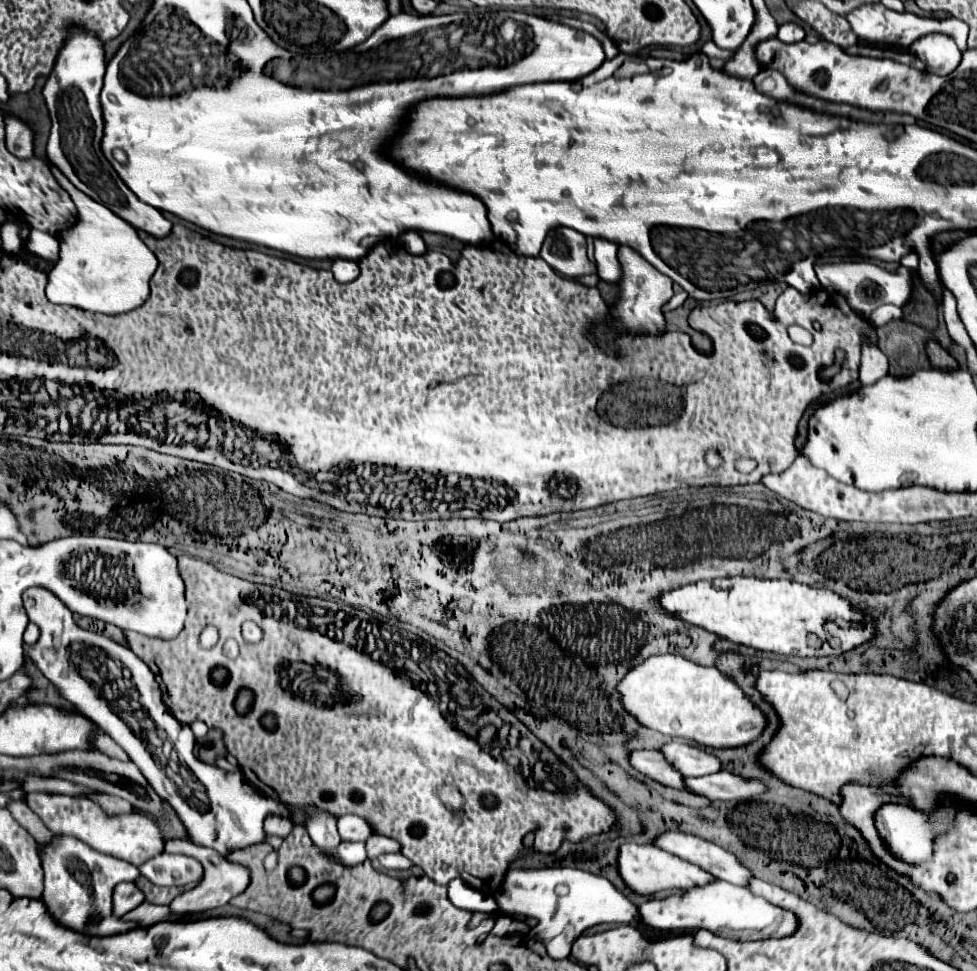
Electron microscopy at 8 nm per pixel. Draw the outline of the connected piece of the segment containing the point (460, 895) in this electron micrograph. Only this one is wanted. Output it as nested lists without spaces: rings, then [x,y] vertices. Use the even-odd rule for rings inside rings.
[[[453,879],[449,883],[449,899],[455,907],[459,909],[467,909],[467,911],[483,911],[483,913],[493,913],[499,911],[499,907],[495,905],[495,899],[483,891],[473,889],[469,883],[465,883],[463,879]]]

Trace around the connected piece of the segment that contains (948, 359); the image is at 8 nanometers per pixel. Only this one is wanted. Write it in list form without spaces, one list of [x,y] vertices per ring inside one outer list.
[[[929,341],[927,353],[929,353],[933,367],[941,367],[941,369],[955,369],[957,367],[957,361],[937,341]]]

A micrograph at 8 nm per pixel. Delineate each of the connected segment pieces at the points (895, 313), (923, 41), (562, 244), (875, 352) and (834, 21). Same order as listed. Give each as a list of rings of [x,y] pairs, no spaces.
[[[889,305],[889,307],[877,307],[875,313],[871,313],[865,321],[869,321],[873,325],[873,329],[877,329],[877,327],[881,327],[893,319],[901,319],[901,309]]]
[[[939,33],[921,37],[909,47],[909,51],[913,51],[927,65],[927,71],[935,75],[953,73],[961,63],[961,51],[957,49],[955,41]]]
[[[559,227],[547,235],[539,257],[557,273],[577,279],[595,273],[595,265],[587,259],[585,237],[573,229]]]
[[[869,339],[861,349],[861,369],[859,369],[859,381],[863,385],[871,385],[875,383],[875,379],[879,379],[881,375],[885,375],[889,371],[889,363],[885,353],[873,345]]]
[[[799,1],[797,5],[793,5],[793,13],[803,19],[805,23],[809,23],[813,29],[817,29],[817,33],[839,45],[839,47],[851,47],[857,43],[857,35],[853,33],[851,25],[847,23],[845,17],[841,15],[833,15],[829,13],[823,5],[813,3],[813,1]]]

